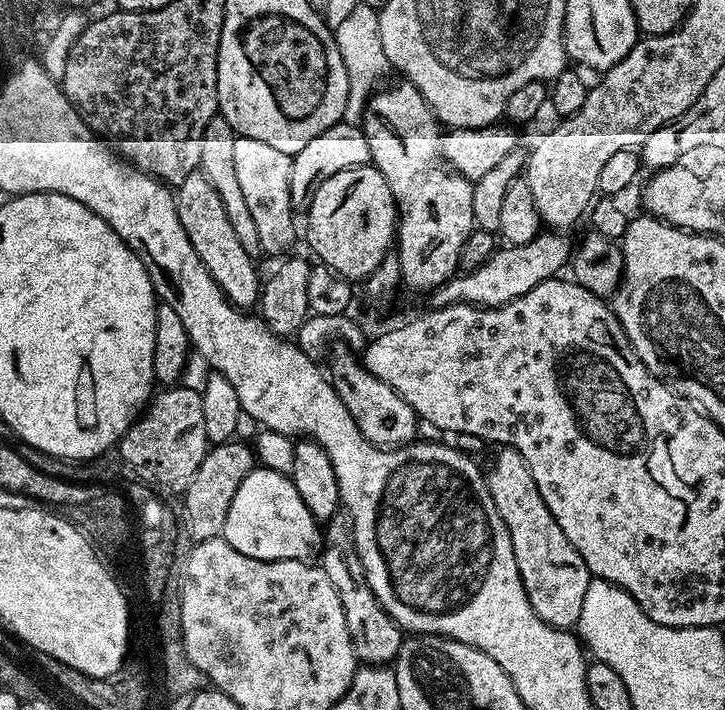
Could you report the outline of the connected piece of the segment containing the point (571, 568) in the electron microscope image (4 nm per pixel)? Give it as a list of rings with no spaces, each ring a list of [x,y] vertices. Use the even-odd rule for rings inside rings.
[[[507,446],[499,451],[492,465],[486,468],[486,479],[490,498],[494,498],[494,506],[498,506],[498,514],[502,514],[506,530],[510,530],[514,562],[518,562],[518,574],[530,598],[530,606],[534,606],[534,614],[538,614],[542,622],[555,628],[575,629],[590,579],[586,562],[582,562],[582,554],[574,550],[570,538],[562,534],[562,526],[558,526],[554,514],[550,514],[546,502],[542,502],[534,474],[530,474],[530,466],[526,466],[522,454]]]

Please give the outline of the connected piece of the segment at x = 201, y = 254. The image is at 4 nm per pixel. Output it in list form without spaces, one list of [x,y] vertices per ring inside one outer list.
[[[197,170],[186,178],[186,182],[175,185],[176,209],[178,222],[182,222],[182,230],[186,230],[186,238],[190,238],[190,246],[198,250],[198,258],[202,258],[202,266],[210,270],[210,278],[218,282],[222,294],[235,308],[252,310],[257,307],[262,287],[262,276],[256,273],[257,261],[238,242],[238,234],[234,234],[234,226],[230,226],[230,218],[226,218],[226,206],[222,206],[222,198],[218,198],[218,190],[210,186],[203,172]]]

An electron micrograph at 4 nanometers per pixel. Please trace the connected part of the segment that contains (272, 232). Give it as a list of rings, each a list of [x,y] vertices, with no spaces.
[[[237,136],[234,142],[234,171],[246,207],[250,210],[254,226],[258,230],[261,253],[269,252],[275,258],[291,253],[291,248],[296,244],[297,216],[290,198],[292,157],[282,154],[282,150],[274,150],[274,146],[266,146],[266,142],[258,142],[258,138]]]

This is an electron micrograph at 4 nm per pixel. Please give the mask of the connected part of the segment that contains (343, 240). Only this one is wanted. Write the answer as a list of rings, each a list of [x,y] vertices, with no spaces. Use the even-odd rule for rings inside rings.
[[[371,163],[326,178],[308,204],[306,215],[308,244],[315,259],[353,282],[367,281],[396,239],[398,205],[386,178]]]

